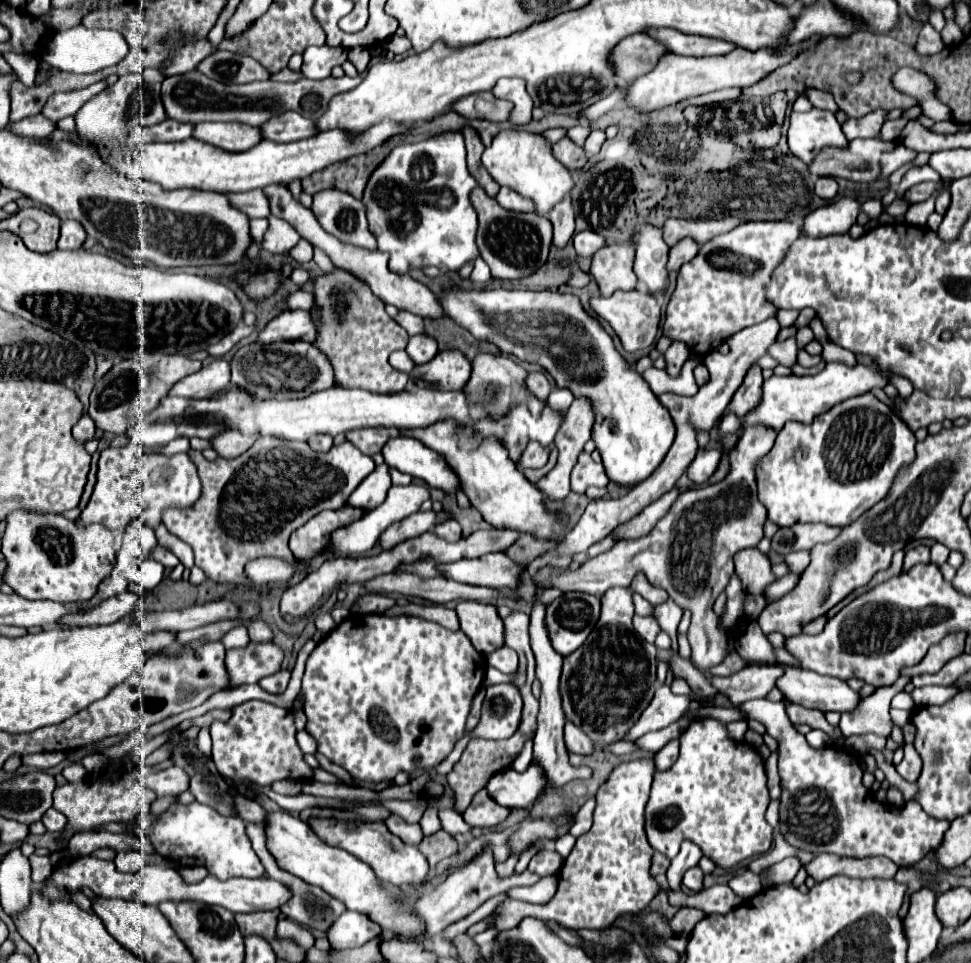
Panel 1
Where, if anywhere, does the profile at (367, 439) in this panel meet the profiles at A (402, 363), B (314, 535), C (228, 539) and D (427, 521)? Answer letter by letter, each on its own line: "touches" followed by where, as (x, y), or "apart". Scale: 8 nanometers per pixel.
A: apart
B: apart
C: touches (359, 448)
D: apart

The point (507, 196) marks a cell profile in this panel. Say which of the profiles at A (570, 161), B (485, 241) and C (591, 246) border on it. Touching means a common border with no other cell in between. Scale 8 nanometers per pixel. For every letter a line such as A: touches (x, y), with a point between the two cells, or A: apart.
A: apart
B: touches (510, 209)
C: apart

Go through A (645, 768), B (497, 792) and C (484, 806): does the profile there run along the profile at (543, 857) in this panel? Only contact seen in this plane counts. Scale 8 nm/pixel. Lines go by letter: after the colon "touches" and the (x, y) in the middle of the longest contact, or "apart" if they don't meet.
A: touches (561, 868)
B: apart
C: apart

